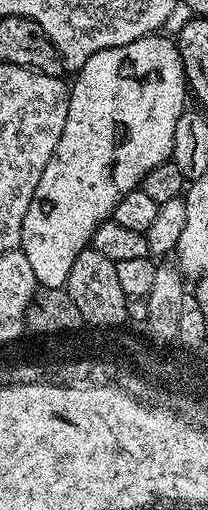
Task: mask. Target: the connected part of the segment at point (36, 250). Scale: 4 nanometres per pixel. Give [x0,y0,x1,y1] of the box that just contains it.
[20,33,187,288]

